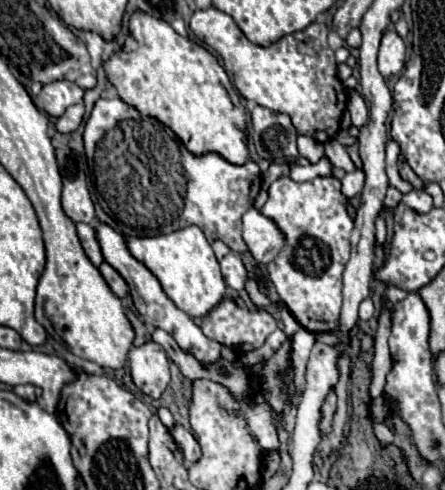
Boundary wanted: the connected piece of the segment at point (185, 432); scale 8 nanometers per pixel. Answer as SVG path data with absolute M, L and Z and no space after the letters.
M176 424L170 428L170 434L188 462L196 462L200 458L200 446L188 428L184 428L182 424Z

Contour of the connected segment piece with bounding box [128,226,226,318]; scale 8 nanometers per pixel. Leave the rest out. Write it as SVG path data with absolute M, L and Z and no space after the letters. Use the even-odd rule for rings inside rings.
M186 226L176 232L150 238L128 238L128 250L160 280L168 298L192 318L206 316L226 292L214 250L198 226Z

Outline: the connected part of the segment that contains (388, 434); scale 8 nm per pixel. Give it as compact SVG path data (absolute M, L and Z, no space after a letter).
M370 416L370 418L372 418L372 426L374 426L374 436L376 436L376 440L380 442L380 446L386 448L386 446L394 444L394 434L392 434L392 430L390 430L384 422L374 420L374 416Z

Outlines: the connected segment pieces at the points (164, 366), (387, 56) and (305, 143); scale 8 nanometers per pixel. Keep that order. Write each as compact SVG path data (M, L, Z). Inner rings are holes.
M146 342L138 348L132 348L128 354L128 366L136 388L158 400L170 382L168 356L164 348L156 342Z
M386 32L382 36L378 52L378 70L384 78L400 74L404 68L404 42L396 32Z
M298 136L298 152L300 152L300 156L308 158L312 164L316 164L318 160L324 158L322 144L310 136Z

